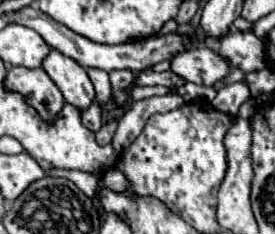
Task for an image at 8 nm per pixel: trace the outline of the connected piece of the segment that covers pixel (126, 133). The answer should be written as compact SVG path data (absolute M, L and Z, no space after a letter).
M165 94L165 96L151 96L139 102L133 102L129 112L119 120L115 138L113 138L113 148L117 152L123 152L143 130L143 124L151 114L157 112L169 112L183 106L183 98L177 94Z

